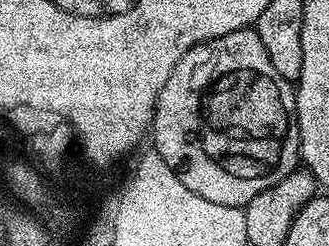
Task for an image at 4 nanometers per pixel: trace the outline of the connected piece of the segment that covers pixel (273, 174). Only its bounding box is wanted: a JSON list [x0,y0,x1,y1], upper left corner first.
[153,27,299,208]

